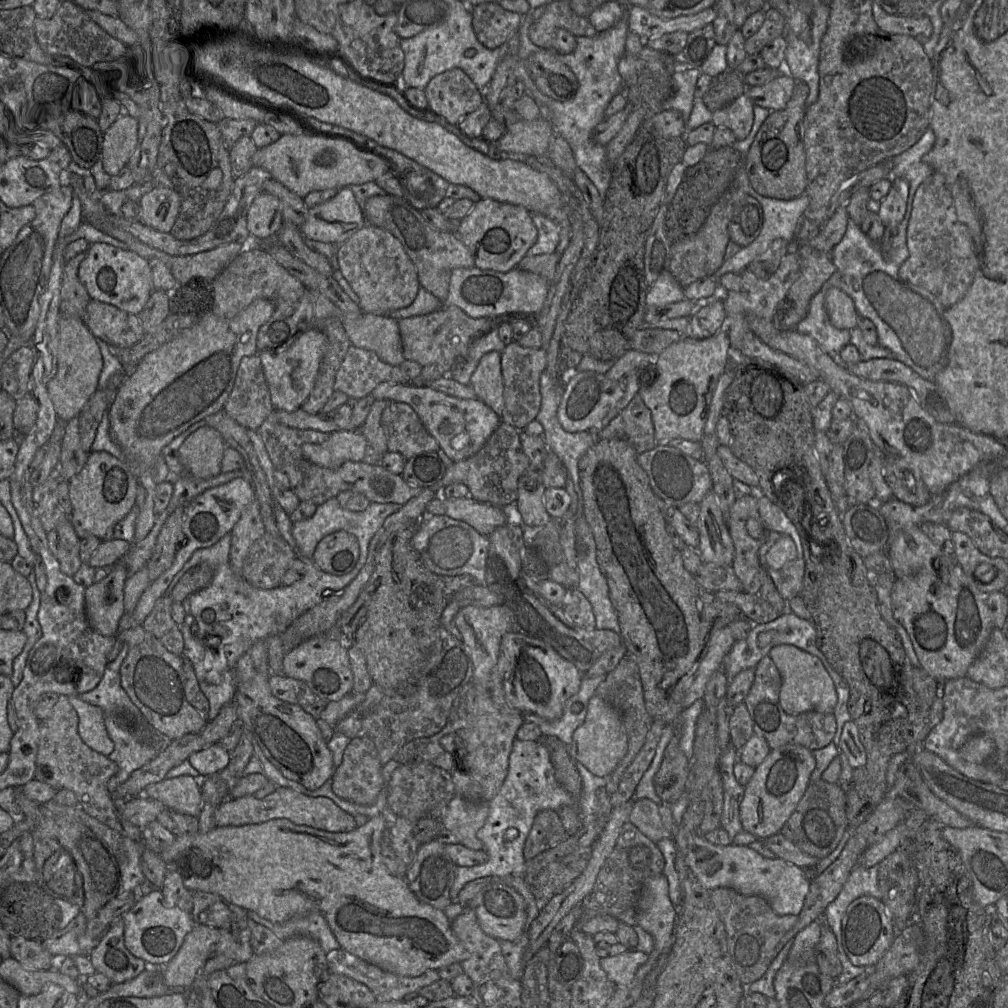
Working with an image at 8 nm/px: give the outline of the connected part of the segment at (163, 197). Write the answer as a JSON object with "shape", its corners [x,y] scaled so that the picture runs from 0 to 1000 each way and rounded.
{"shape":[[[154,186],[137,199],[138,220],[153,228],[169,231],[180,206],[180,193],[168,187]]]}

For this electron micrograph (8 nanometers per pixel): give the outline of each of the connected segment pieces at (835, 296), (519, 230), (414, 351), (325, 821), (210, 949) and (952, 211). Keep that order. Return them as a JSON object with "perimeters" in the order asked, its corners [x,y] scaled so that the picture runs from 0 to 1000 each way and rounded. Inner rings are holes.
{"perimeters":[[[[830,285],[818,292],[818,307],[824,321],[831,326],[845,327],[850,324],[852,313],[844,295]]],[[[477,196],[453,221],[453,234],[467,249],[471,265],[503,270],[513,265],[523,249],[532,241],[534,228],[527,211],[517,203]]],[[[439,304],[436,308],[433,308],[433,309],[428,310],[423,313],[414,313],[414,313],[409,313],[409,314],[405,314],[405,315],[398,315],[395,317],[395,323],[396,323],[396,328],[397,328],[397,332],[398,332],[400,353],[403,357],[410,357],[410,358],[414,359],[416,362],[418,362],[419,364],[424,363],[424,362],[431,362],[438,368],[438,373],[444,372],[448,368],[448,362],[449,362],[451,356],[458,349],[463,349],[472,336],[474,336],[477,332],[483,330],[484,328],[486,328],[489,324],[495,323],[495,321],[498,318],[505,318],[507,320],[508,314],[522,314],[522,313],[492,313],[492,314],[469,315],[469,314],[465,313],[464,312],[462,312],[458,307],[456,307],[453,304]]],[[[275,781],[260,793],[252,789],[225,792],[214,802],[212,812],[214,819],[218,820],[258,817],[277,812],[325,825],[346,825],[354,820],[352,811],[336,802],[330,794],[321,790],[309,791],[285,781]]],[[[193,917],[175,947],[161,960],[163,975],[173,980],[188,980],[202,956],[213,945],[217,929],[216,921]]],[[[927,170],[910,187],[899,227],[902,255],[891,268],[892,275],[926,292],[938,306],[953,299],[970,265],[961,226],[949,216],[946,198],[938,175]]]]}

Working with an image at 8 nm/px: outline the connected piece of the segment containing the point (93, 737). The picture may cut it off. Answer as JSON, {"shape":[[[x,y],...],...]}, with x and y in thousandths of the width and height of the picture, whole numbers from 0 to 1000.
{"shape":[[[77,688],[67,690],[67,694],[76,706],[77,728],[82,736],[107,751],[113,743],[113,737],[107,730],[101,703],[80,694]]]}

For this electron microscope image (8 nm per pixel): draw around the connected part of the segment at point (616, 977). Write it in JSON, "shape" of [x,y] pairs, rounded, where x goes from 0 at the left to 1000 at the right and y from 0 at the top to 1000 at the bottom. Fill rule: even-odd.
{"shape":[[[633,942],[595,951],[595,958],[611,978],[621,978],[630,971],[631,963],[643,951],[643,946]]]}

